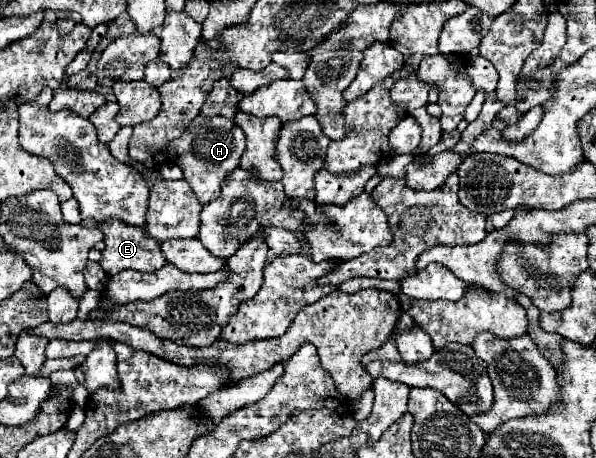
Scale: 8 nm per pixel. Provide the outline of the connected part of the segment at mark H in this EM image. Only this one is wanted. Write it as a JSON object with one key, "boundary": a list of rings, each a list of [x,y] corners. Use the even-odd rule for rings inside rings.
{"boundary":[[[196,116],[190,122],[190,126],[184,130],[184,134],[172,140],[172,144],[168,146],[170,162],[182,168],[184,180],[192,186],[200,204],[208,204],[216,200],[224,176],[240,166],[242,152],[244,152],[244,132],[240,130],[238,124],[222,116],[214,116],[214,118]]]}

